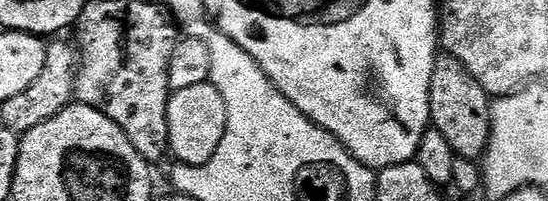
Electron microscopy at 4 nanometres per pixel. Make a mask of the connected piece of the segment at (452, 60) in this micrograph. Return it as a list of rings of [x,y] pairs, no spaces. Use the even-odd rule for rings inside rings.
[[[436,56],[431,68],[425,108],[429,114],[430,128],[441,131],[441,136],[449,142],[456,157],[474,162],[482,158],[491,127],[491,101],[481,83],[469,75],[469,71],[456,57]]]

